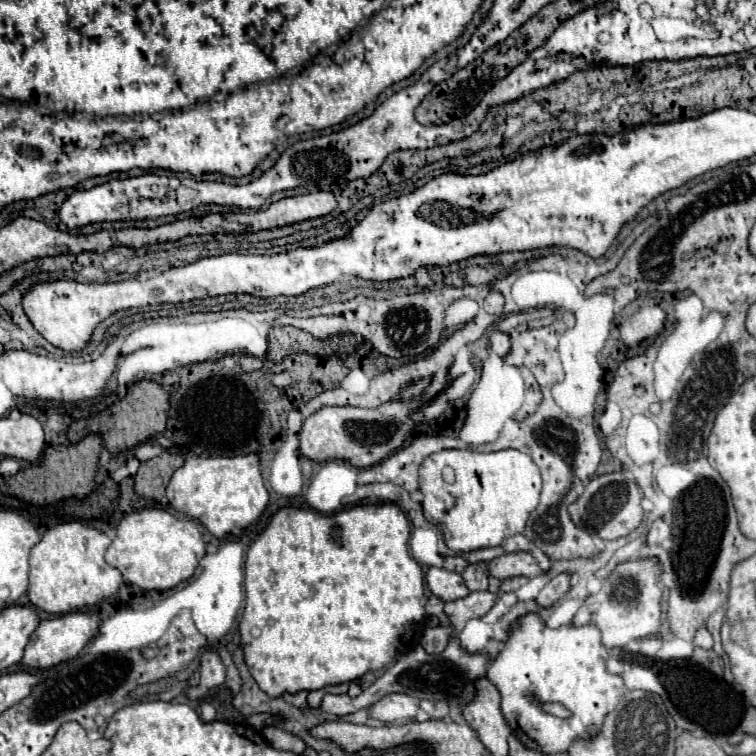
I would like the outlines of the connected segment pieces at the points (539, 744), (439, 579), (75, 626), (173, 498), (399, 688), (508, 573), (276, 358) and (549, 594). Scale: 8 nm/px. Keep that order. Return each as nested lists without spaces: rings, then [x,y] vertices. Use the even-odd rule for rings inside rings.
[[[536,613],[524,615],[518,621],[518,627],[510,631],[510,637],[504,643],[500,655],[488,667],[488,679],[496,685],[496,689],[502,695],[502,713],[516,739],[532,751],[542,751],[550,755],[550,753],[566,753],[572,743],[598,735],[606,715],[616,709],[618,701],[624,695],[622,677],[606,671],[606,659],[608,651],[600,643],[600,631],[594,625],[584,625],[584,627],[564,625],[560,629],[550,629],[544,625],[540,615]],[[540,701],[562,703],[572,715],[568,719],[552,717],[536,705]]]
[[[430,567],[428,573],[426,573],[426,583],[428,583],[428,589],[430,589],[438,599],[442,599],[444,603],[446,603],[446,601],[462,599],[462,597],[466,597],[466,595],[470,593],[468,587],[464,587],[462,575],[452,573],[452,571],[446,571],[446,569]]]
[[[72,611],[72,613],[66,613],[66,615],[44,619],[36,627],[36,631],[30,635],[30,641],[24,649],[22,663],[30,669],[50,669],[58,663],[70,661],[96,635],[98,625],[100,625],[100,615],[98,613],[84,613],[84,611]]]
[[[258,455],[190,457],[172,475],[166,487],[166,497],[170,507],[186,513],[192,519],[198,519],[216,539],[222,539],[234,527],[248,527],[268,505],[268,491],[260,475]]]
[[[452,633],[448,647],[440,655],[426,653],[422,645],[416,645],[408,653],[400,655],[398,661],[380,679],[376,679],[376,683],[366,687],[362,691],[362,695],[358,695],[354,699],[348,695],[326,693],[324,701],[322,701],[322,711],[330,713],[330,715],[350,715],[350,713],[370,707],[372,703],[376,703],[378,699],[382,699],[386,693],[392,693],[392,691],[406,693],[416,699],[440,699],[440,695],[442,695],[446,701],[450,701],[450,703],[456,701],[460,707],[466,707],[476,697],[476,681],[486,677],[486,665],[488,665],[486,653],[464,651],[458,635]]]
[[[508,553],[502,555],[498,559],[492,559],[488,563],[488,573],[500,581],[516,577],[516,575],[524,575],[524,577],[536,577],[536,575],[544,575],[544,571],[540,569],[538,561],[534,555],[530,553]]]
[[[272,327],[268,331],[268,359],[272,363],[280,363],[284,357],[292,353],[308,353],[308,355],[330,355],[330,341],[318,341],[310,333],[304,333],[296,327]]]
[[[558,575],[552,581],[546,583],[546,587],[540,591],[540,595],[536,597],[536,603],[540,607],[552,607],[554,603],[558,603],[570,589],[570,575]]]

